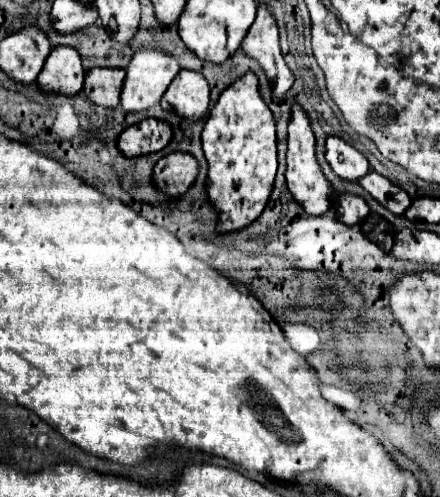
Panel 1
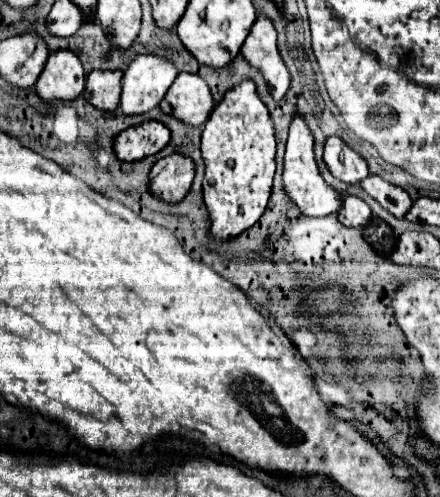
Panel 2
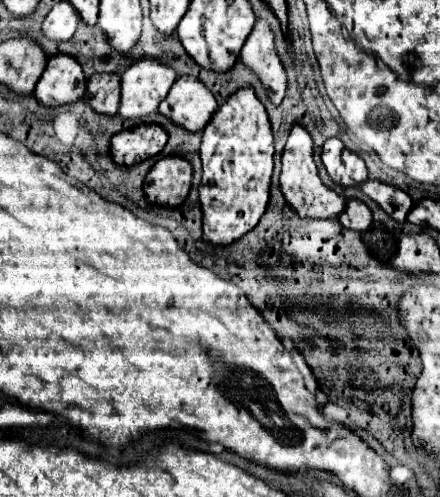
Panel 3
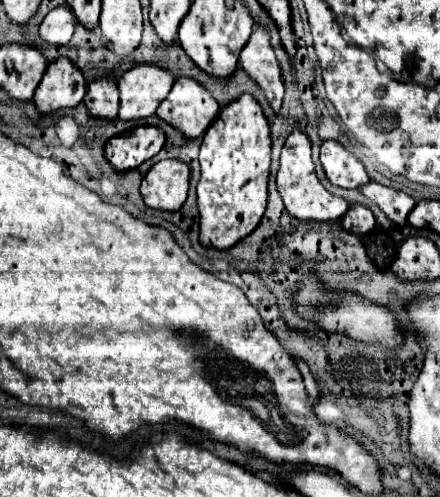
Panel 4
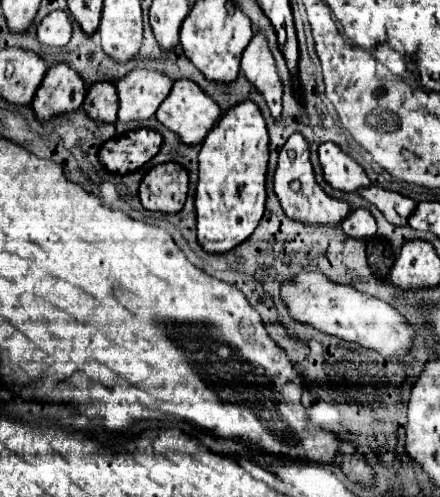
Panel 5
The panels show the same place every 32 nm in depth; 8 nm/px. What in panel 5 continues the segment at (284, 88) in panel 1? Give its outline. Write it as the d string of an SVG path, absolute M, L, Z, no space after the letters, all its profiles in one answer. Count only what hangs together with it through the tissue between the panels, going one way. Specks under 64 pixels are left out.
M256 32L242 52L240 62L246 78L262 92L274 118L280 118L282 112L282 82L278 78L274 56L268 48L268 40L262 32Z

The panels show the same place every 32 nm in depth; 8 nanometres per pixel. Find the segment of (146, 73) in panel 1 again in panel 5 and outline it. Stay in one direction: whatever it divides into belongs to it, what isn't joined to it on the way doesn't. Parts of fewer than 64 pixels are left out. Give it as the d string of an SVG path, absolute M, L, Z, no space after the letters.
M136 68L128 72L124 78L116 80L116 90L120 98L118 120L148 120L156 114L162 100L170 94L174 80L168 80L164 72L150 72Z

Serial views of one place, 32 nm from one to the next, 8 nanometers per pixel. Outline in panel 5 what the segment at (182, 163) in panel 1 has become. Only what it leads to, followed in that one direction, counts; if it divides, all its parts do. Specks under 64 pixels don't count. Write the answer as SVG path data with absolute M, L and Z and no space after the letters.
M160 162L152 166L140 184L140 200L148 210L178 212L186 202L188 170L178 162Z

